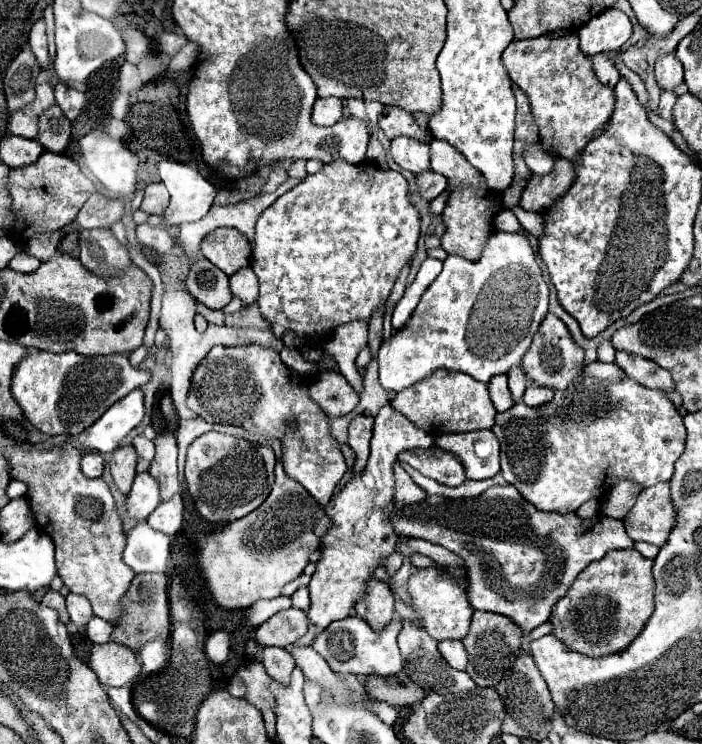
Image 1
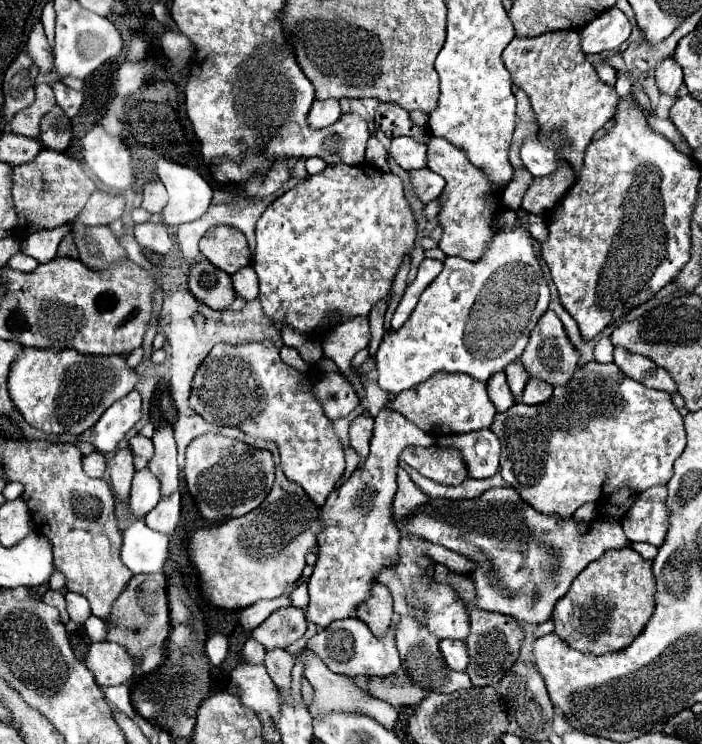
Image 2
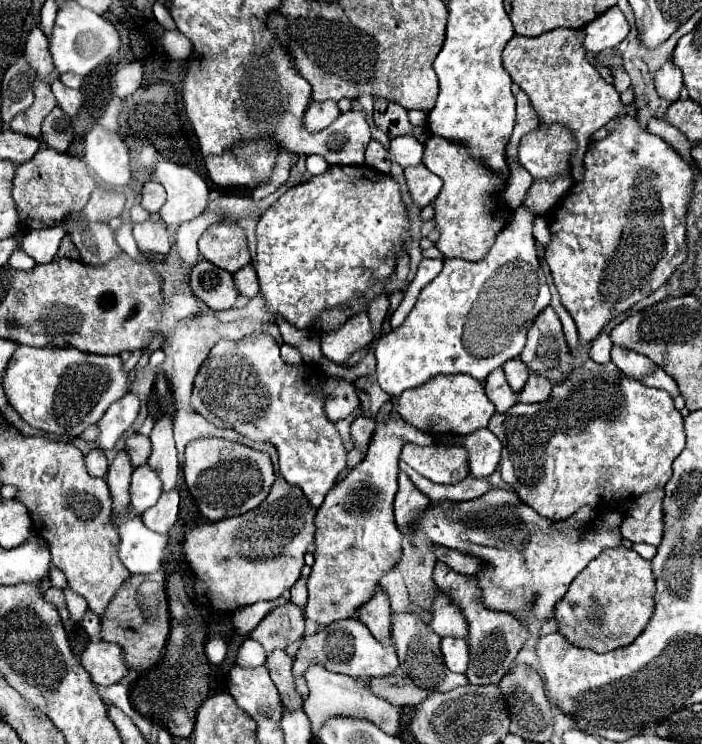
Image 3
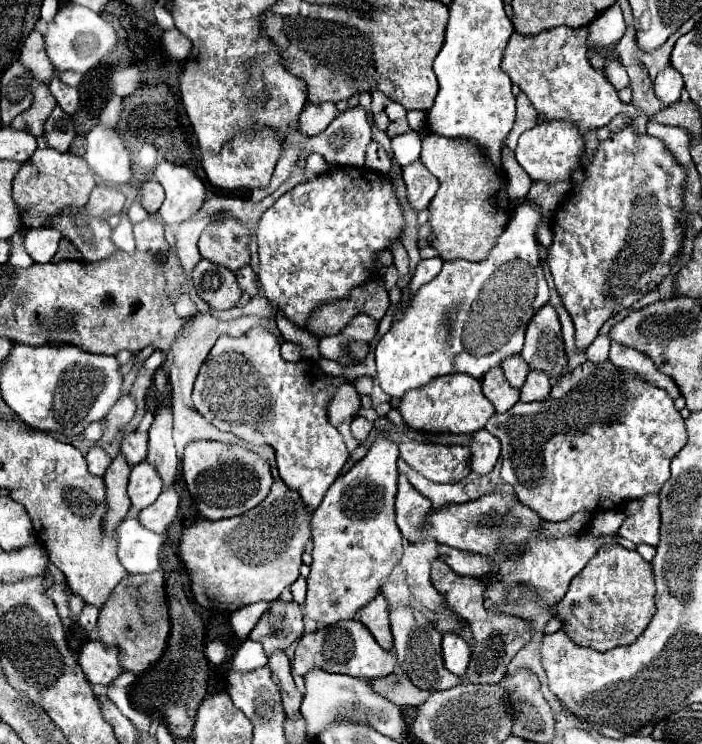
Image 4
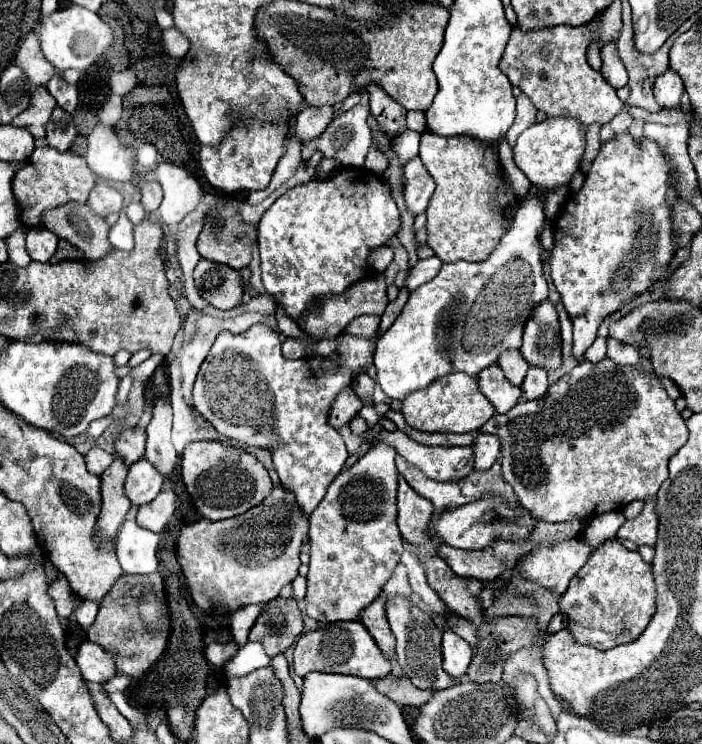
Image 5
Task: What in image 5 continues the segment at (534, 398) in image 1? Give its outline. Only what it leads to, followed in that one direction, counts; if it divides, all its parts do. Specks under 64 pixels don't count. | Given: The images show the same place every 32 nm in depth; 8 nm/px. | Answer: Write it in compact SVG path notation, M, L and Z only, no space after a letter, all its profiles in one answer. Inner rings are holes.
M530 368L526 374L522 388L522 398L524 400L538 400L548 392L548 376L540 368Z

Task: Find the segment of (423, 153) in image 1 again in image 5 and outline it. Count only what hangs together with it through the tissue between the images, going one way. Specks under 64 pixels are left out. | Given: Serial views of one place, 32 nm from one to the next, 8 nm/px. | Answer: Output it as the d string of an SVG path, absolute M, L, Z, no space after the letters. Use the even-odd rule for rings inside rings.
M406 130L404 134L392 138L392 148L402 164L406 164L418 156L418 146L420 146L420 134L412 132L412 130Z

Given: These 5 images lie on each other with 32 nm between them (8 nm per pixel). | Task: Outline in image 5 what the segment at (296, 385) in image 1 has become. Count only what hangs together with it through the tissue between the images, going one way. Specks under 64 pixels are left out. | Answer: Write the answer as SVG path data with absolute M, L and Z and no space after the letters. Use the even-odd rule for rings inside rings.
M256 324L240 336L232 336L230 332L222 332L210 354L200 366L196 384L194 384L194 408L220 432L230 438L236 438L248 446L266 446L272 450L274 466L280 476L284 488L296 492L296 500L304 514L310 514L324 498L332 480L344 468L348 460L348 452L344 446L342 436L328 424L328 412L336 394L346 388L354 380L354 372L366 368L374 356L376 338L364 340L358 336L340 336L338 344L338 372L324 370L322 358L300 358L300 360L286 360L280 352L282 340L280 336L264 324Z

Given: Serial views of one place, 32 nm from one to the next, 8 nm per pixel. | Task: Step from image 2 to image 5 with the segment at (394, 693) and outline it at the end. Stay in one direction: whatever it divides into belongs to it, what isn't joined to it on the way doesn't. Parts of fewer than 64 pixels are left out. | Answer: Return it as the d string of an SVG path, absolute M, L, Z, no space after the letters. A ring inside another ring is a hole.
M386 676L374 682L374 688L388 696L398 706L424 706L432 696L432 690L416 688L406 676Z

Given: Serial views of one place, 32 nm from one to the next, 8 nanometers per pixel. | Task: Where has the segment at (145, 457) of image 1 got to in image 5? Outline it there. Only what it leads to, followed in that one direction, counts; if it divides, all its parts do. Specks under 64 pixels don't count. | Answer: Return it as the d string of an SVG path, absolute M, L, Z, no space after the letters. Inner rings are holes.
M142 428L124 430L116 440L116 452L128 466L138 462L146 452L146 432Z

